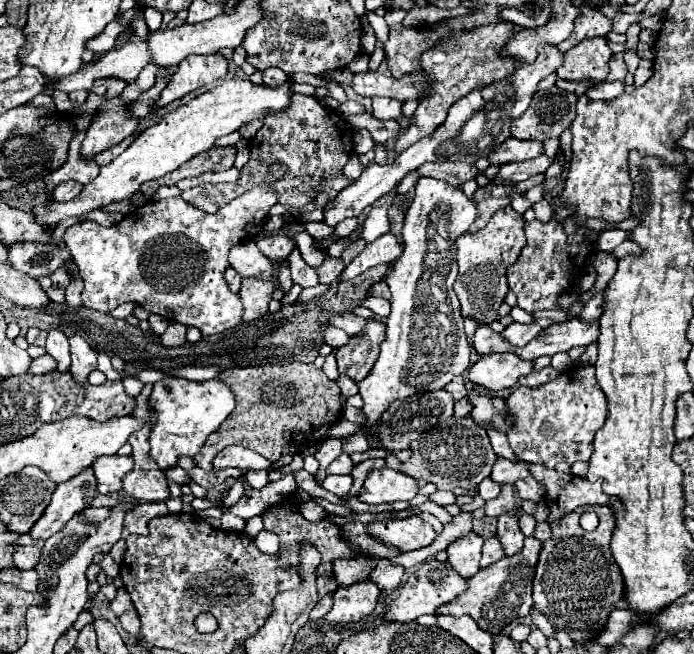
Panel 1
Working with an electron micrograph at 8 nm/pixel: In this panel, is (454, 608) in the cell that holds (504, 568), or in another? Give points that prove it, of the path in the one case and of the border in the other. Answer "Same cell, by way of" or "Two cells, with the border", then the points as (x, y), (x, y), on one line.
Same cell, by way of (484, 593)

